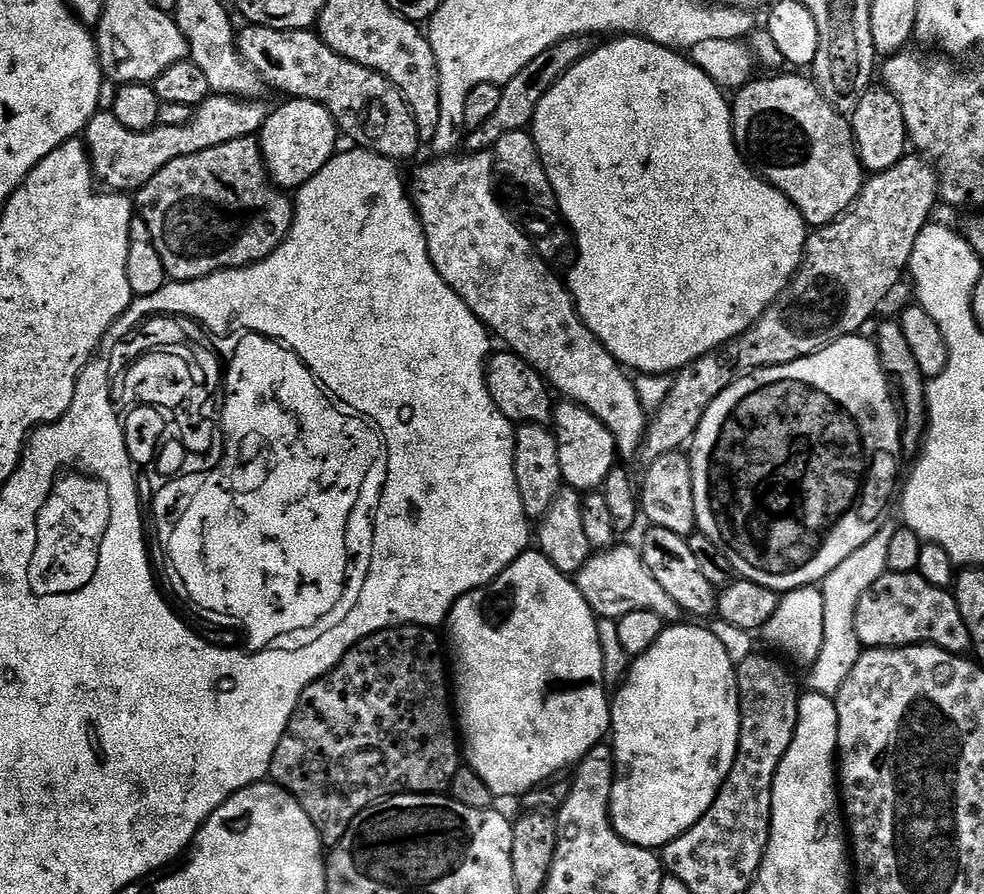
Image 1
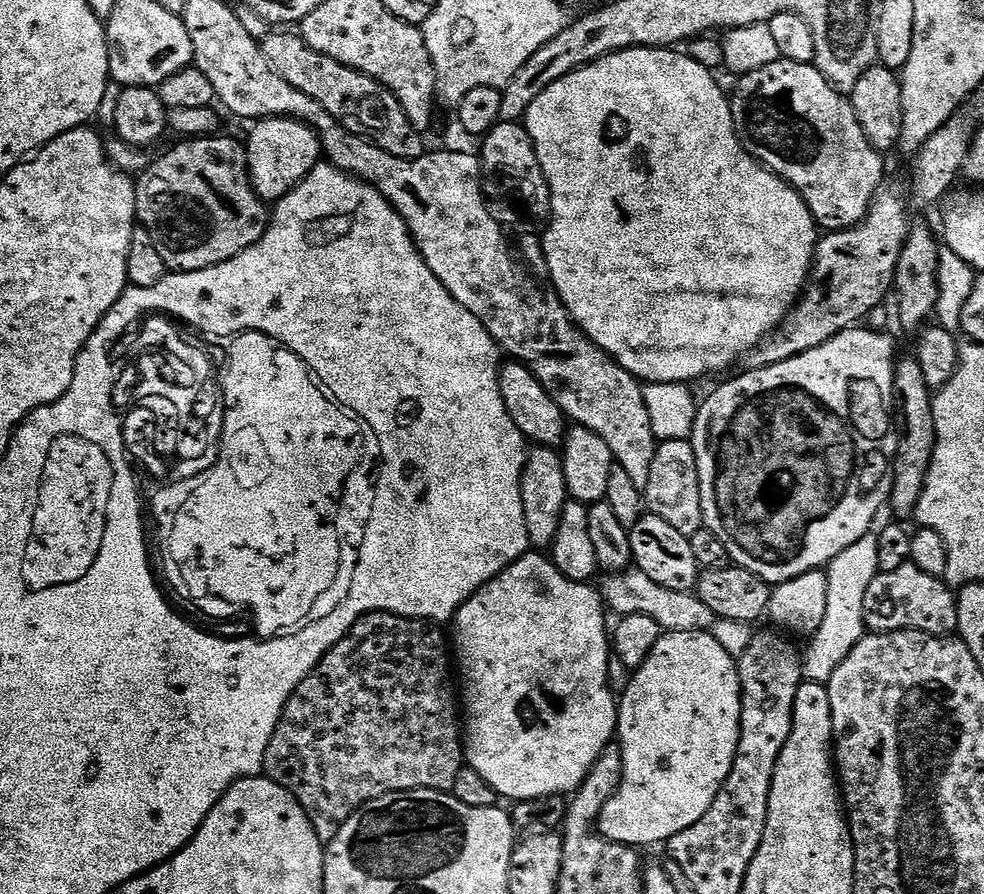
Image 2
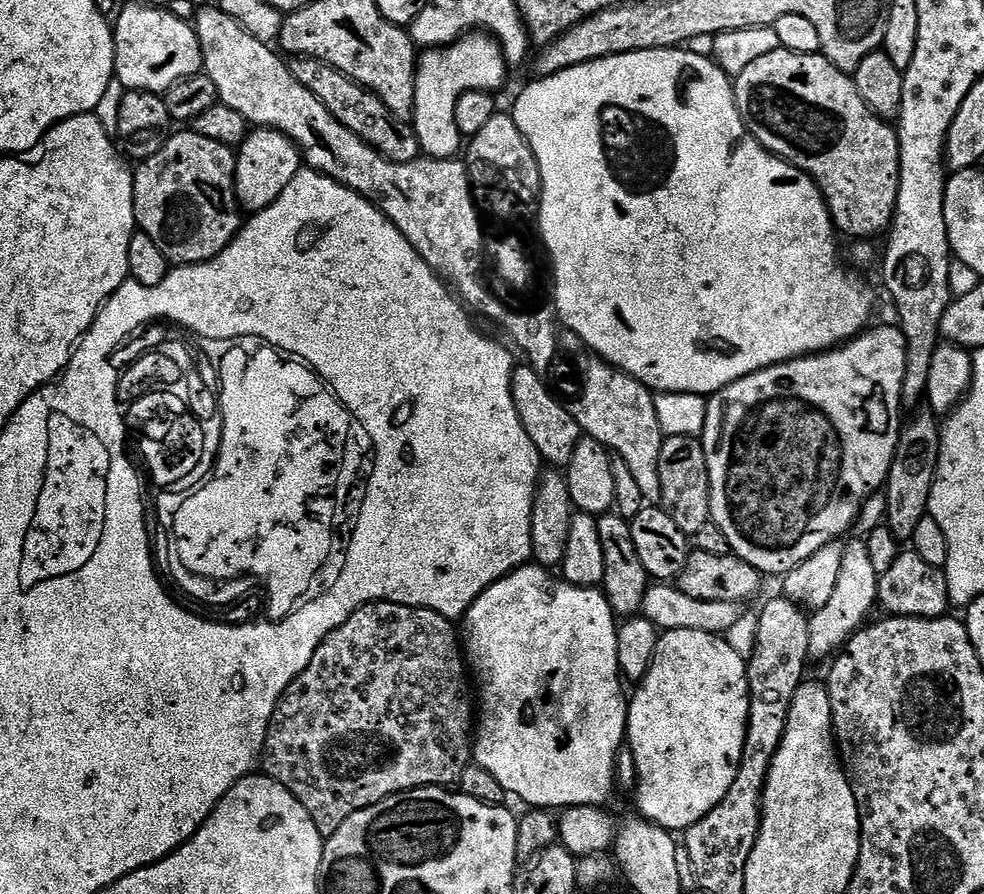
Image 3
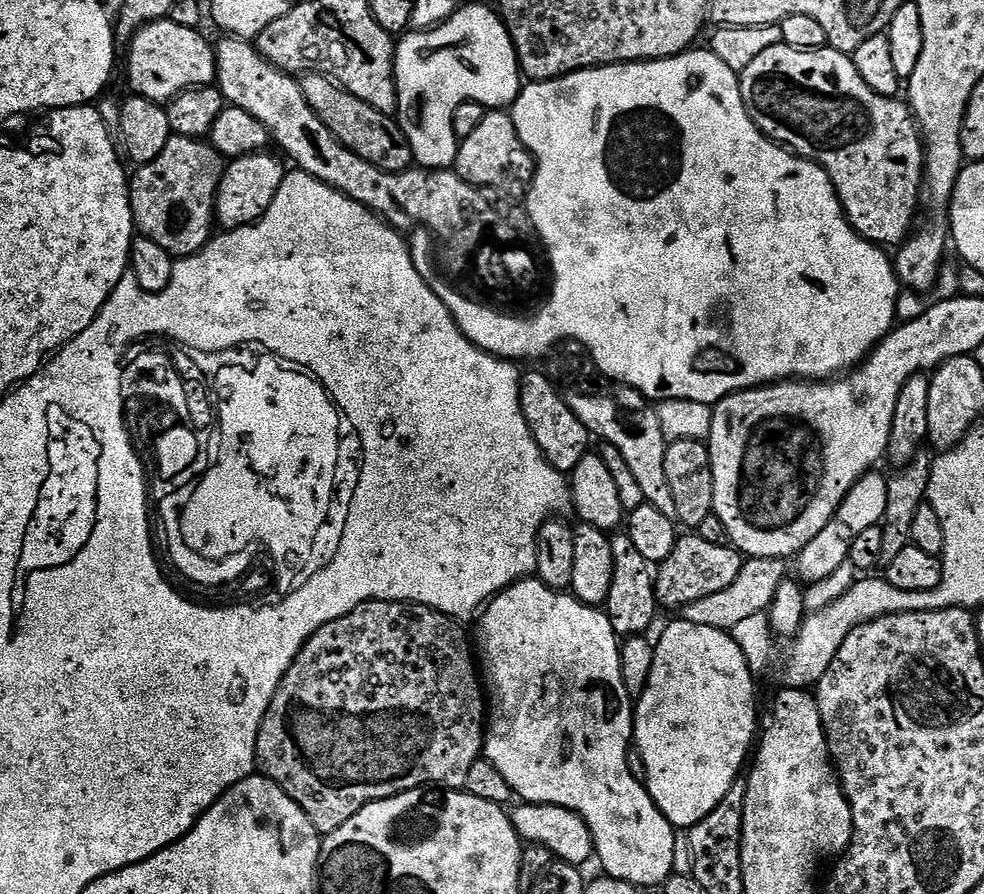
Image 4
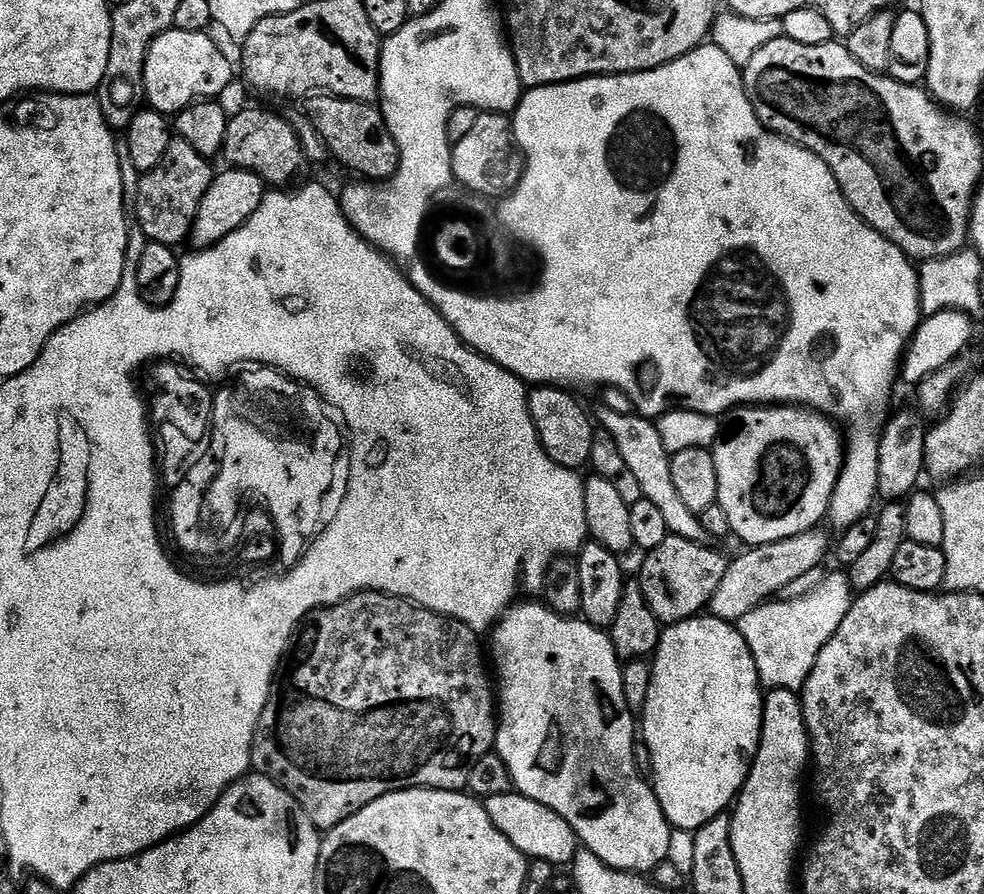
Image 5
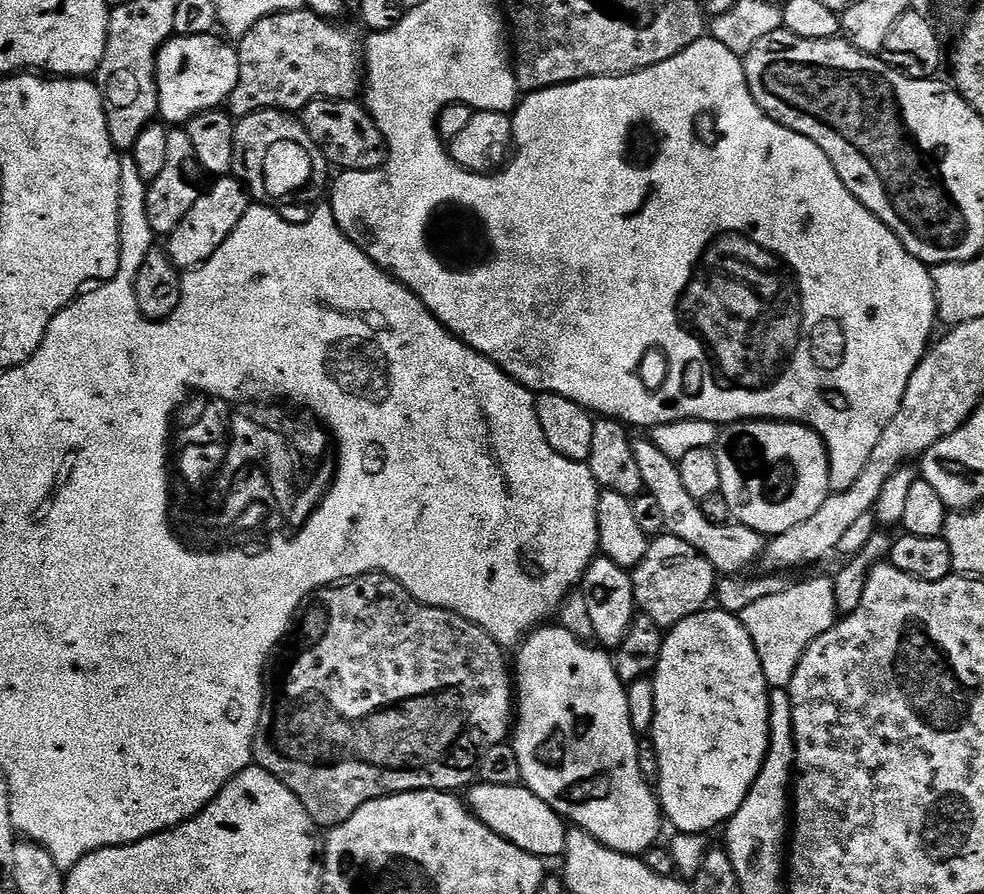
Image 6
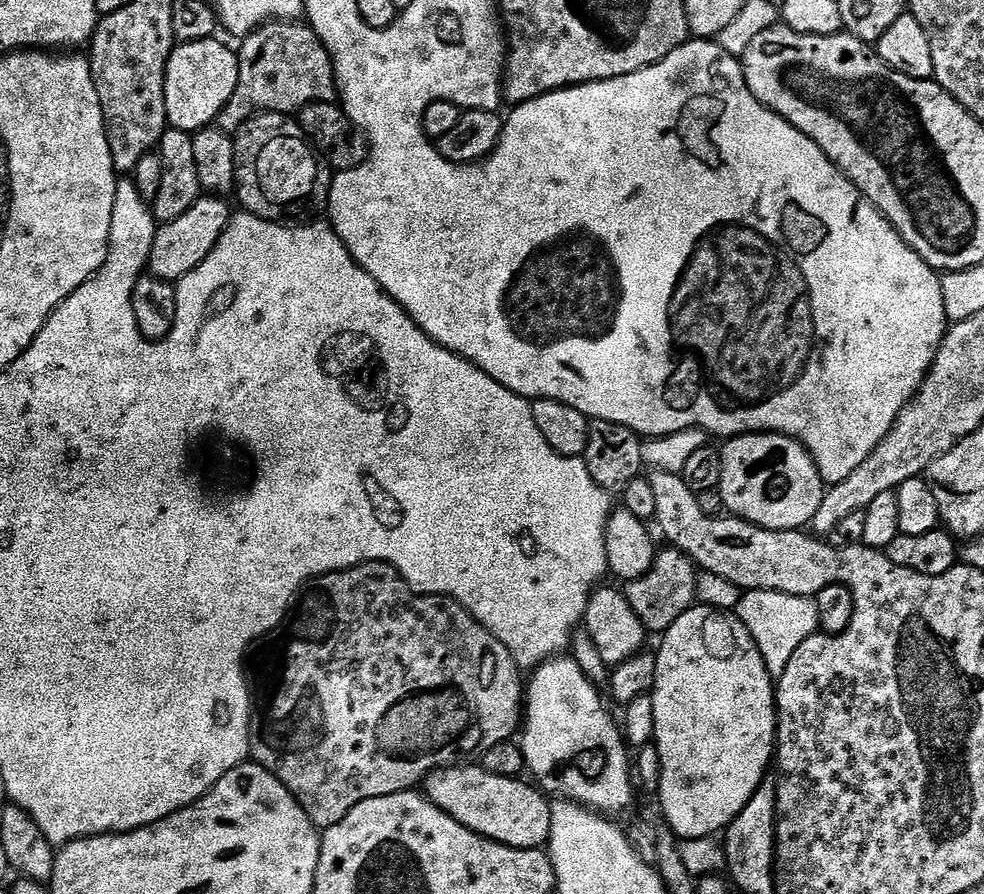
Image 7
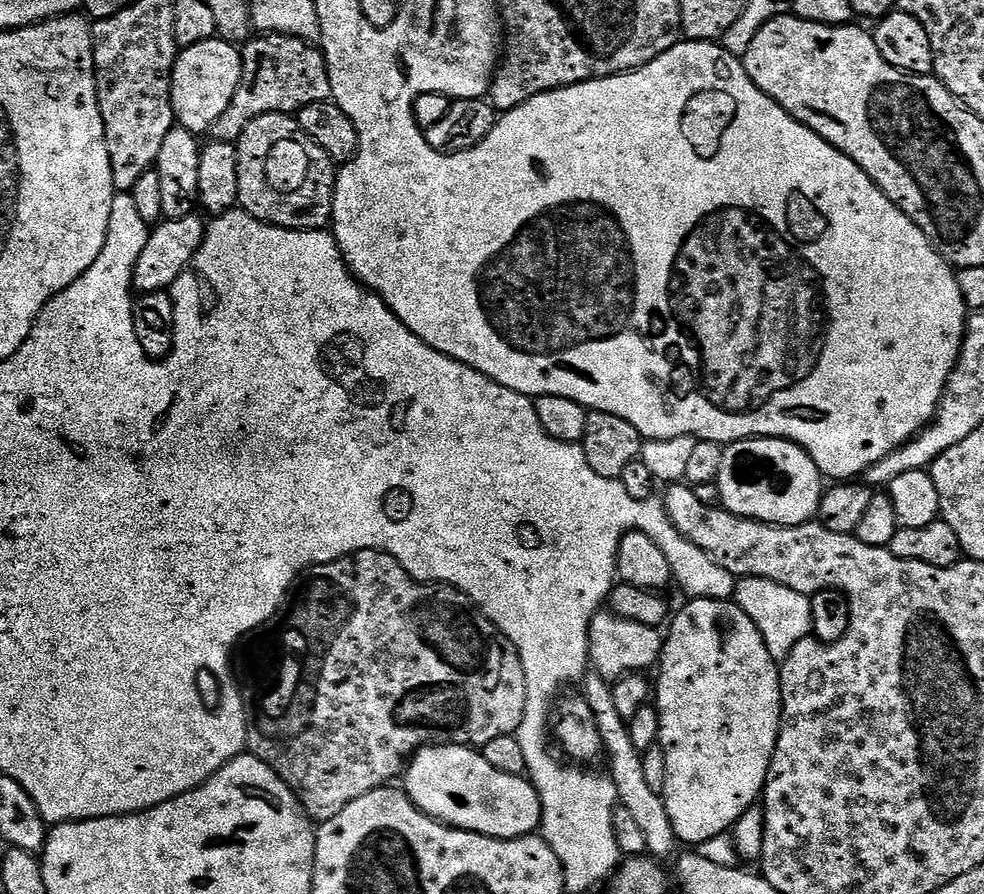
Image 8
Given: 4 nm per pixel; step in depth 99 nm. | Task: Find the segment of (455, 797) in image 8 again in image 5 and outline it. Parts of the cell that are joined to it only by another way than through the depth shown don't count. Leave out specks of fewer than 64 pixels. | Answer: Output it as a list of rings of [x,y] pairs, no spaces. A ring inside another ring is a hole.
[[[515,790],[506,794],[494,794],[494,798],[486,801],[490,814],[490,822],[514,842],[518,851],[532,860],[545,860],[557,866],[571,865],[578,851],[576,832],[550,806],[542,806],[542,802],[534,802],[534,798],[526,798],[521,792]]]

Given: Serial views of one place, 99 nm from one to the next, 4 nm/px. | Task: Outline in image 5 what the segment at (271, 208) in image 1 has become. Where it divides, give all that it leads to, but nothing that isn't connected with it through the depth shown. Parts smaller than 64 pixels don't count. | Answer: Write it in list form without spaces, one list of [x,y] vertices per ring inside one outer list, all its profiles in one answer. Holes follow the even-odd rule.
[[[174,138],[162,162],[158,162],[154,170],[141,175],[134,201],[134,220],[151,243],[180,246],[183,240],[185,243],[191,237],[198,206],[202,206],[202,198],[206,198],[206,190],[210,190],[212,185],[212,164],[213,161],[198,154],[190,142]]]

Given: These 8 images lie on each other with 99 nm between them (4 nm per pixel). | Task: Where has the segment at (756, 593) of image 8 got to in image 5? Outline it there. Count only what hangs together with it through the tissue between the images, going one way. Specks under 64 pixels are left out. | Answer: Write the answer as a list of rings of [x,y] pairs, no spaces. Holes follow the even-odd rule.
[[[836,571],[840,572],[832,572],[829,576],[827,573],[810,594],[793,600],[773,598],[738,621],[765,689],[785,688],[799,693],[806,678],[810,678],[810,670],[814,670],[814,662],[818,662],[818,654],[822,654],[822,646],[826,646],[826,642],[834,638],[834,630],[842,626],[842,618],[846,618],[850,610],[854,593],[847,571]]]

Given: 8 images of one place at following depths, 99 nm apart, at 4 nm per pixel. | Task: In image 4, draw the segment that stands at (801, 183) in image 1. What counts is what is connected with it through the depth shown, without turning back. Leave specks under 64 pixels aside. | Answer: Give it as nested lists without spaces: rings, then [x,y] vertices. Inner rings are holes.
[[[783,42],[775,44],[770,50],[762,50],[739,77],[742,102],[746,102],[751,120],[769,140],[775,140],[797,156],[813,160],[826,170],[844,208],[844,216],[859,236],[881,246],[899,246],[908,239],[920,196],[922,200],[926,173],[924,142],[912,117],[912,109],[903,99],[870,90],[870,86],[862,82],[862,74],[858,74],[858,66],[854,66],[851,55],[831,46],[798,50]],[[820,120],[832,120],[832,148],[820,137]]]

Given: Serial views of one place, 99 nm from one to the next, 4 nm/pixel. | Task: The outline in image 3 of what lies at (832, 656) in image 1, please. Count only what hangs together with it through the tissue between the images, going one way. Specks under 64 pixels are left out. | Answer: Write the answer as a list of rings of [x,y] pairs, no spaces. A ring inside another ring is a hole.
[[[856,539],[858,540],[847,541],[844,544],[842,570],[838,573],[838,586],[834,586],[834,595],[830,598],[830,602],[826,602],[826,606],[817,608],[811,613],[808,621],[809,657],[828,655],[831,657],[833,653],[848,643],[849,638],[860,631],[862,625],[869,619],[869,617],[867,618],[868,611],[872,607],[874,609],[877,607],[876,591],[880,582],[874,566],[870,563],[870,554],[866,551],[864,540]]]

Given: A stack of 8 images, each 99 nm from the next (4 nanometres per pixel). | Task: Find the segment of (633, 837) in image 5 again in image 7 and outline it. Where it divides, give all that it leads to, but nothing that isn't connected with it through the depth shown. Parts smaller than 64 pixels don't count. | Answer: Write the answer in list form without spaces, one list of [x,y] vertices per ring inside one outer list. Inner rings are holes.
[[[564,654],[545,660],[531,676],[532,681],[529,679],[526,684],[526,715],[522,720],[522,735],[518,743],[524,751],[527,771],[536,775],[535,783],[553,797],[573,800],[601,814],[626,811],[637,792],[634,787],[634,764],[617,717],[615,720],[608,713],[600,697],[601,689],[586,678],[576,660]]]

